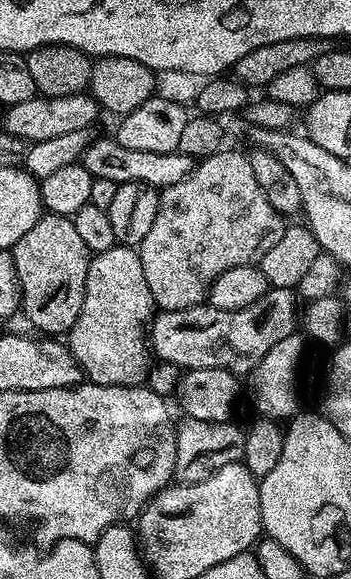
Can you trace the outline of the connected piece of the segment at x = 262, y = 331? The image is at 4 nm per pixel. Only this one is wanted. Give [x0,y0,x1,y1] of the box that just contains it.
[149,288,301,375]

